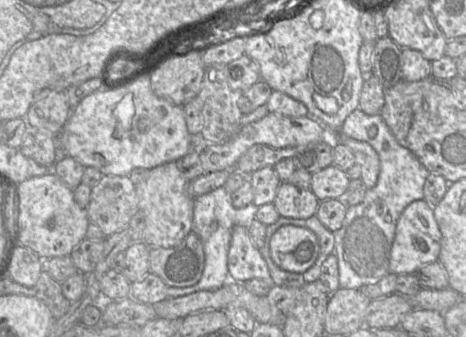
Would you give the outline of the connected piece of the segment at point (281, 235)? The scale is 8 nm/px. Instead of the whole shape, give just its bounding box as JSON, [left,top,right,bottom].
[270,225,319,274]

